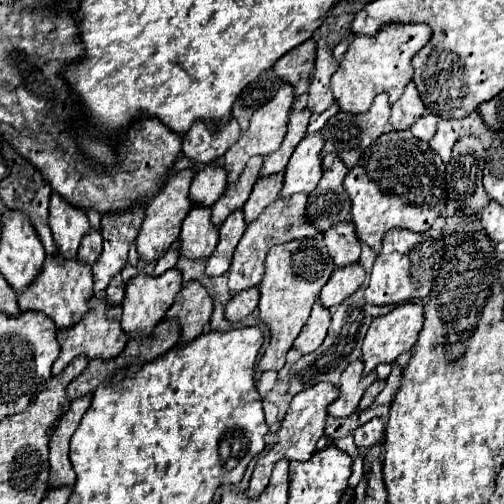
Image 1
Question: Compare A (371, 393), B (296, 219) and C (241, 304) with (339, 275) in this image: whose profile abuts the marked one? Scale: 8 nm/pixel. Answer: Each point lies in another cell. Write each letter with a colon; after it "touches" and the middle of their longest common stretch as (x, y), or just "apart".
A: apart
B: apart
C: apart

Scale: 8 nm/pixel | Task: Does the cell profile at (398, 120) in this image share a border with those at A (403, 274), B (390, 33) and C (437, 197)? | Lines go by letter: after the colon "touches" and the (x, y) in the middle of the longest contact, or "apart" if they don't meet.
A: apart
B: touches (402, 92)
C: touches (402, 130)

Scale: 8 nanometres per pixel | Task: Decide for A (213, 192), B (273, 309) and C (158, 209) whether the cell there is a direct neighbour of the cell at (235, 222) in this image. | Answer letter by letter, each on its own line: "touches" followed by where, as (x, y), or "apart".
A: apart
B: apart
C: apart

